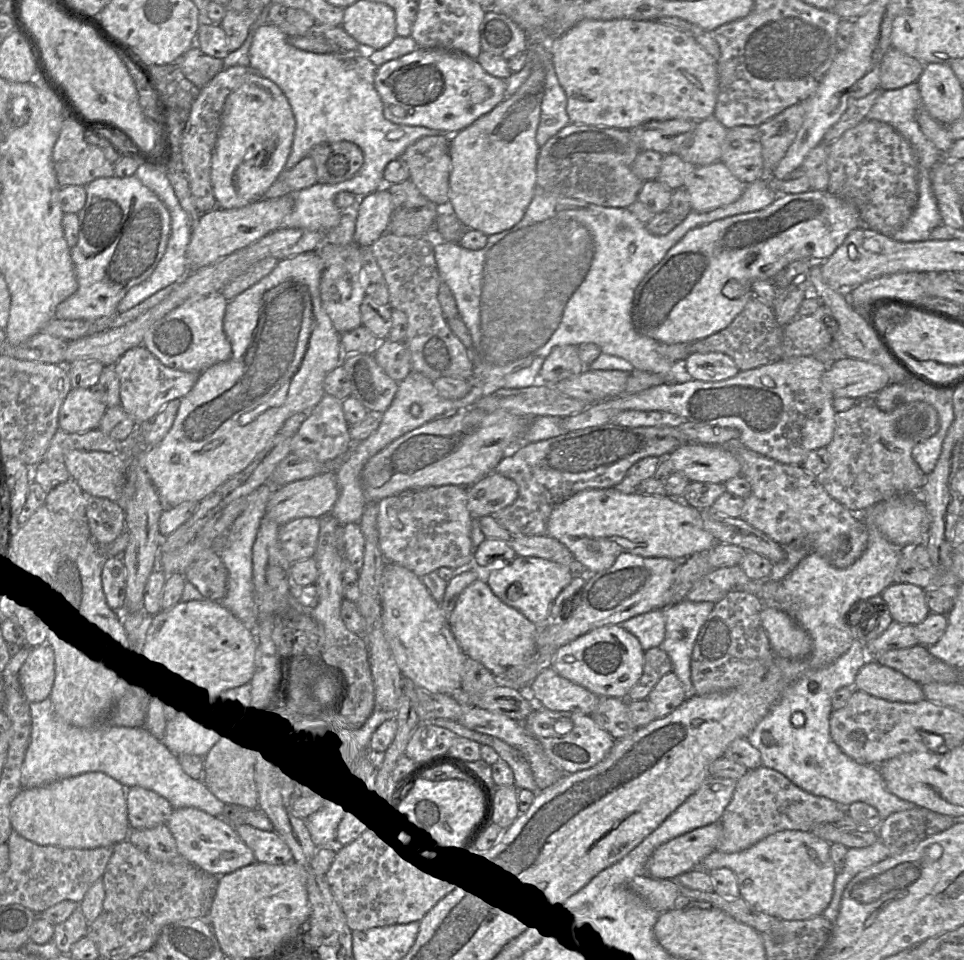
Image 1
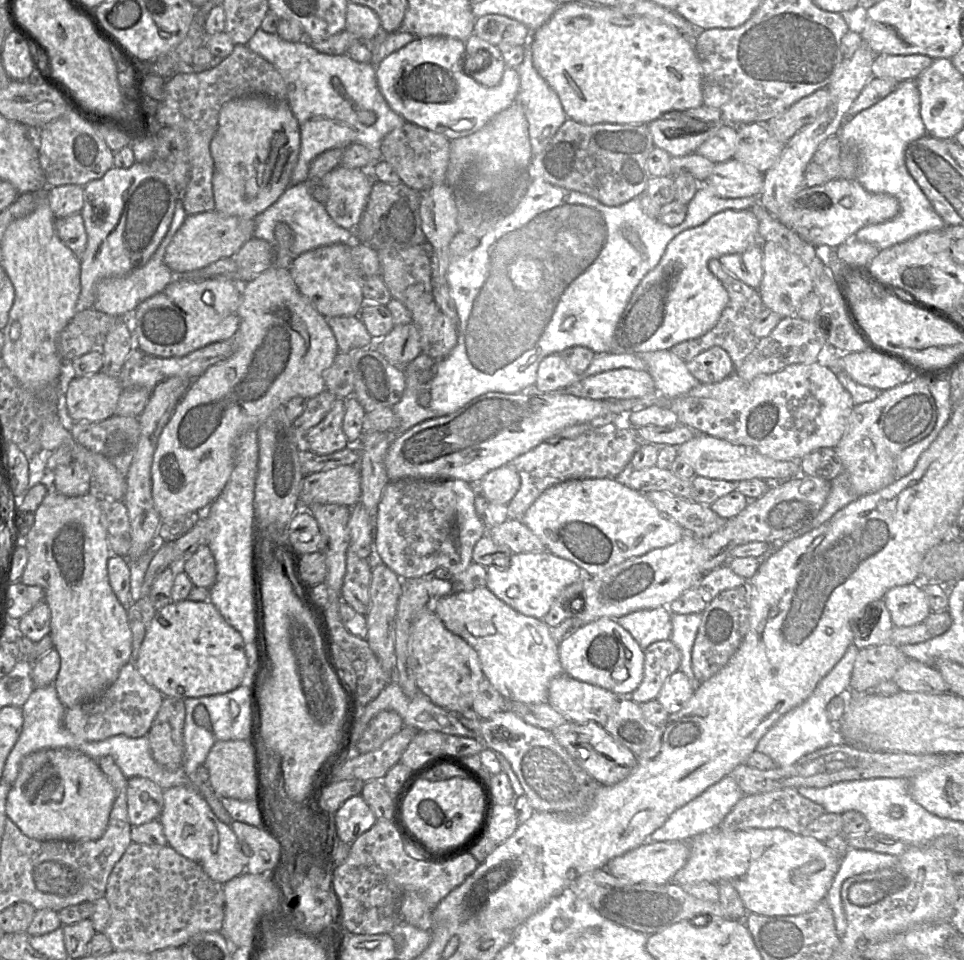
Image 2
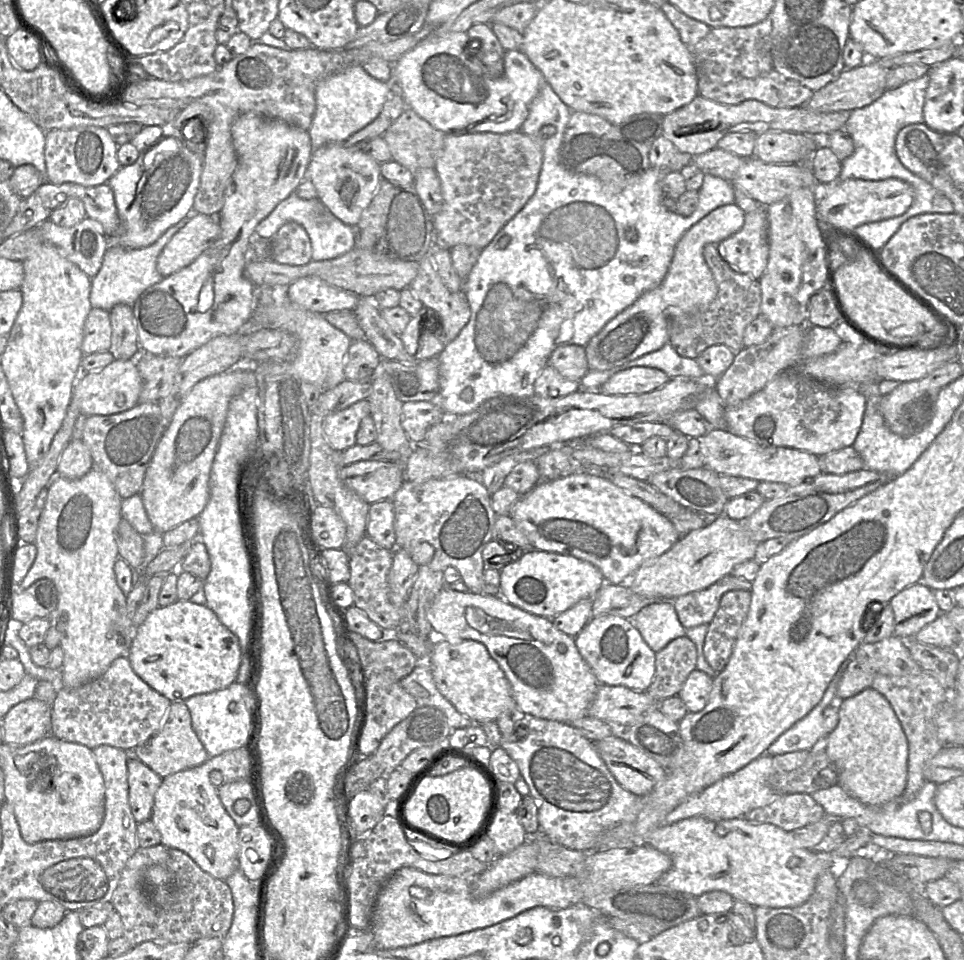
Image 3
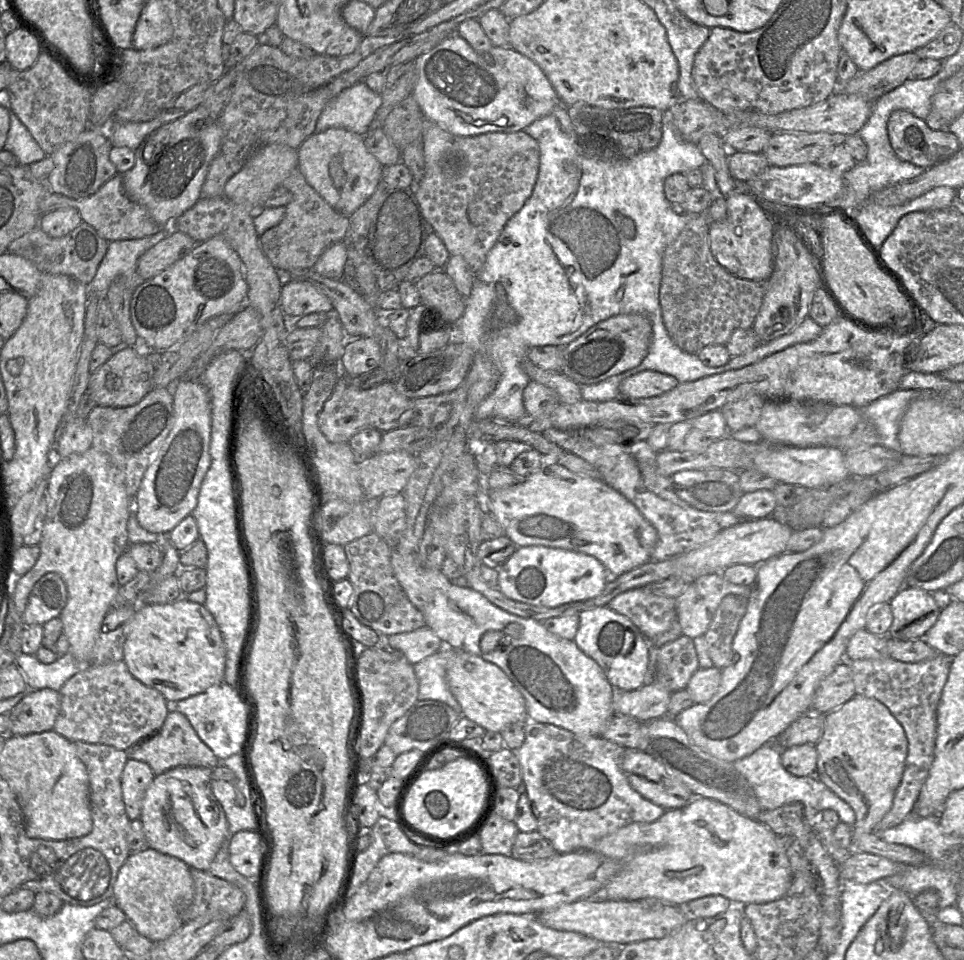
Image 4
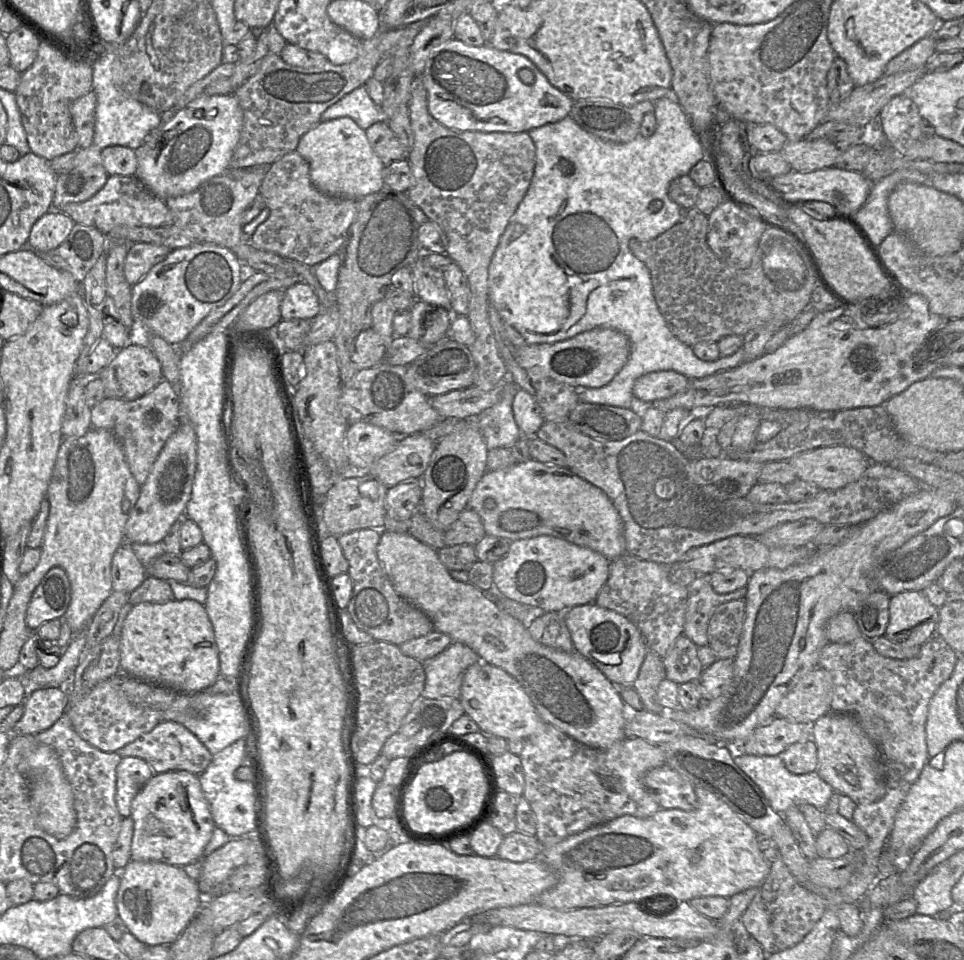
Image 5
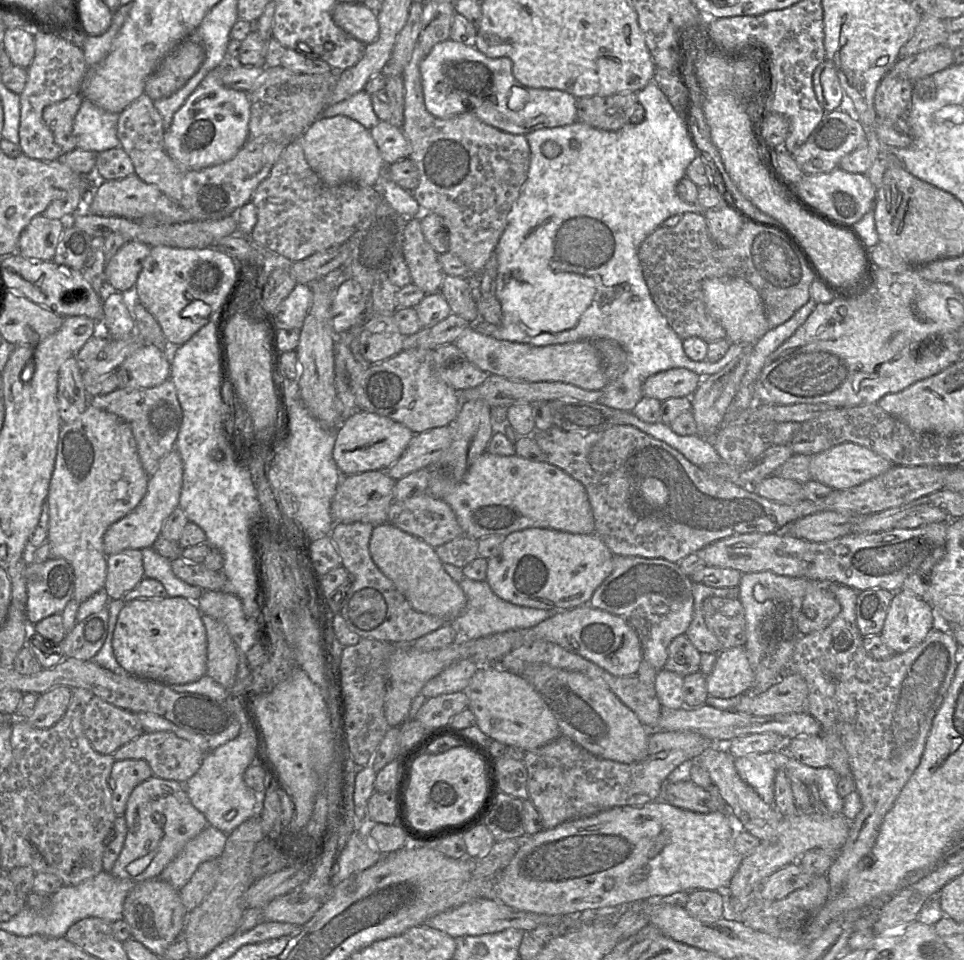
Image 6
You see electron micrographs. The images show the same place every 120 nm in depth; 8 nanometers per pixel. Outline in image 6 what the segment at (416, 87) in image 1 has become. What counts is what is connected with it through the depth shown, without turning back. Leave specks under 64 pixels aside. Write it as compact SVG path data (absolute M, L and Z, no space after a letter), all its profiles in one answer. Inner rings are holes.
M451 39L439 42L420 63L425 107L441 119L469 112L501 131L521 135L577 121L574 96L557 89L526 87L514 78L512 66L511 59L489 58L474 46Z

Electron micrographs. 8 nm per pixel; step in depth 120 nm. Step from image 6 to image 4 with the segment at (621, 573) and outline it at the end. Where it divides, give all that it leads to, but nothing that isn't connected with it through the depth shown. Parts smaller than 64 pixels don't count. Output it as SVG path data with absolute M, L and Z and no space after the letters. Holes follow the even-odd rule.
M645 586L617 595L608 606L627 617L647 640L668 631L677 618L676 600L655 595Z

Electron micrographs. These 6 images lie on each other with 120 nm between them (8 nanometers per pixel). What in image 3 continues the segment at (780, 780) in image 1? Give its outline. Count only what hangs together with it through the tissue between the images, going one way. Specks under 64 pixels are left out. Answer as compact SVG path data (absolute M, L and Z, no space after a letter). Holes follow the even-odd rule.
M795 793L779 795L771 804L752 810L744 818L751 822L770 823L790 832L816 823L822 820L825 815L823 807L819 805L811 795L806 793Z

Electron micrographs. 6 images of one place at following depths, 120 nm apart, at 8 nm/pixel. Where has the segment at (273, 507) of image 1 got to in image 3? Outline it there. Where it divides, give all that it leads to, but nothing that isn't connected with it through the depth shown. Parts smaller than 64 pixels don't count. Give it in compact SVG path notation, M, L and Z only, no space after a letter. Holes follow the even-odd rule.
M358 461L341 467L339 478L366 503L391 500L405 481L398 461Z

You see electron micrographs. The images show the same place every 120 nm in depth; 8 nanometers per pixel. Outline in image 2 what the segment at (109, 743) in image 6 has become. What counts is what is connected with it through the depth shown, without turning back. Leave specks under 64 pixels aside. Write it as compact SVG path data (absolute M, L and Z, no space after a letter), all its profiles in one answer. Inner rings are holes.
M128 662L100 697L66 708L64 726L76 738L86 742L102 741L116 735L143 737L151 728L163 699L164 696L141 676L134 662Z

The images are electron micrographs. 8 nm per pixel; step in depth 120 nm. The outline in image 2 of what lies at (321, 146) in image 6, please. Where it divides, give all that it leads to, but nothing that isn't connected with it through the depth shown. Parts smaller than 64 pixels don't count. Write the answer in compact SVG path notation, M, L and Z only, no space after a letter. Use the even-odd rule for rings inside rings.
M339 165L319 182L329 192L325 208L339 226L353 230L362 217L373 181L366 169L346 168Z

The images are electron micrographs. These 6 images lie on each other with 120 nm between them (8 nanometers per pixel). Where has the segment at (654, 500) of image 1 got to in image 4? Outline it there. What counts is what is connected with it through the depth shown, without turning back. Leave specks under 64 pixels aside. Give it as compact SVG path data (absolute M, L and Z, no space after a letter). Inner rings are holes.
M552 462L512 486L489 490L487 512L503 526L505 536L517 547L546 546L587 554L598 559L610 577L618 577L651 561L658 540L657 530L620 492L601 479L574 473Z

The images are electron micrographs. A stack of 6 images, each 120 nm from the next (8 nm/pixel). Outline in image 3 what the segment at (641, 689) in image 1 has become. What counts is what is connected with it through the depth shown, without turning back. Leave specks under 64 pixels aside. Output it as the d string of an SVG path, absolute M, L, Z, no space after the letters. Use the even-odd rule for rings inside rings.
M687 636L672 640L655 653L655 675L647 692L658 702L678 695L696 664L695 644Z

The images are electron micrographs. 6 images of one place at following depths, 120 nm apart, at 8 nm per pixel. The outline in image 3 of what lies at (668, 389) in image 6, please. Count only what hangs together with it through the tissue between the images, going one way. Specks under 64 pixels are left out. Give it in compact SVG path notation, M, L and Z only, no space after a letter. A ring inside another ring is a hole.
M637 366L619 371L600 387L603 394L643 394L664 386L670 378L652 367Z

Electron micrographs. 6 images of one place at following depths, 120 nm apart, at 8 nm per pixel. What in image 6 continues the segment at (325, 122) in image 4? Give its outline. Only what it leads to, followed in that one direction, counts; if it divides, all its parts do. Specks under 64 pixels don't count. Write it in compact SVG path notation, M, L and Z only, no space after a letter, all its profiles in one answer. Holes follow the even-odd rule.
M364 89L339 103L326 107L320 117L331 118L339 115L355 120L368 130L380 122L373 110L371 95Z

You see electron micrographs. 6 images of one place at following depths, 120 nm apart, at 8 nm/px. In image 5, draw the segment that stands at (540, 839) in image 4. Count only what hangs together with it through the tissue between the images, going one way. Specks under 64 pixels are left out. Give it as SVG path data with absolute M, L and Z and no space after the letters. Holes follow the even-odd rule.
M515 831L504 836L496 857L510 862L523 863L538 859L542 850L543 846L535 835Z

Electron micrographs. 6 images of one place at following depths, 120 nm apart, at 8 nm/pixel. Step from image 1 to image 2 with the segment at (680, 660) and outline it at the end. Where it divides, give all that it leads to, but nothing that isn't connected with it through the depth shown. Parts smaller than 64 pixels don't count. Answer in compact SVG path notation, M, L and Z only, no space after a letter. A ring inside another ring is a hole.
M701 613L672 614L672 634L670 640L681 653L681 663L678 670L689 679L694 691L697 691L700 682L696 679L692 668L692 649L698 628L701 623Z

